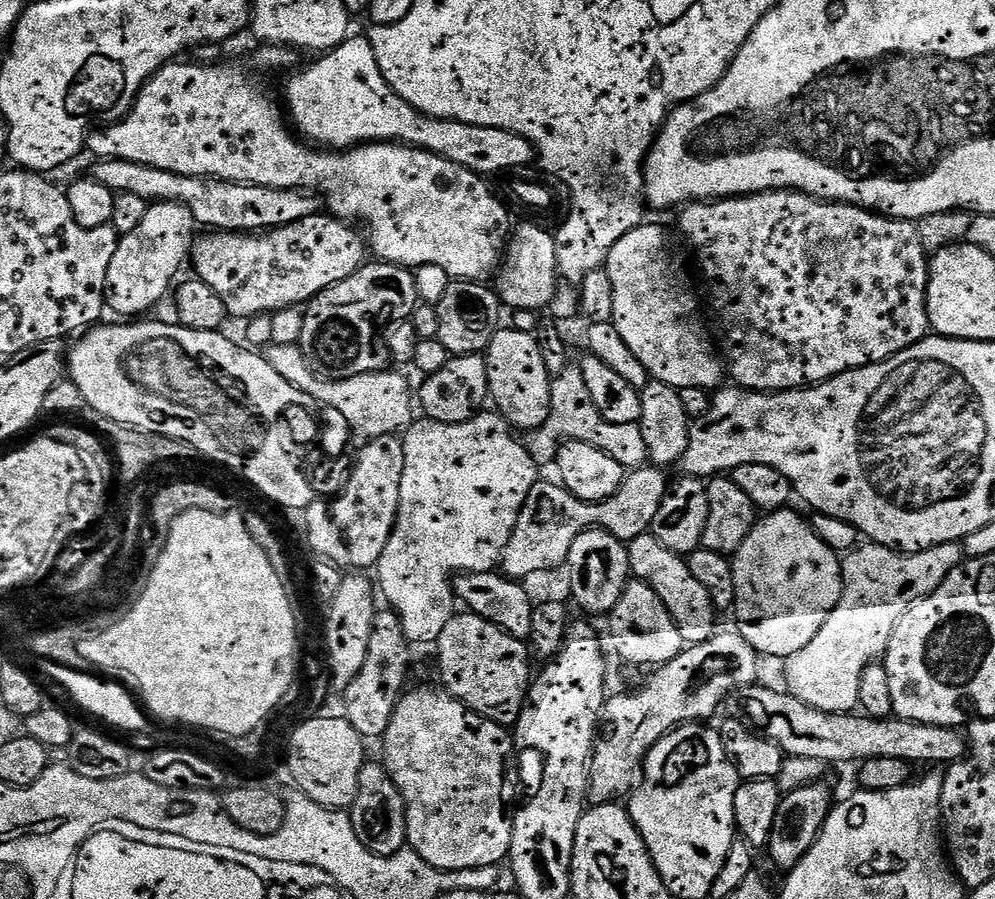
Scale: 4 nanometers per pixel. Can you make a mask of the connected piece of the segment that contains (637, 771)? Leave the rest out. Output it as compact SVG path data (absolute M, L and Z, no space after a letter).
M717 631L706 642L685 647L669 664L659 665L656 672L637 692L627 696L620 692L617 696L609 695L604 702L604 709L600 711L598 725L598 739L592 749L592 765L588 768L588 804L597 808L603 804L624 802L632 795L632 791L639 784L644 766L644 759L648 751L656 745L668 732L679 728L682 724L708 722L712 715L724 704L728 695L741 688L755 685L756 660L758 653L740 636L739 631Z

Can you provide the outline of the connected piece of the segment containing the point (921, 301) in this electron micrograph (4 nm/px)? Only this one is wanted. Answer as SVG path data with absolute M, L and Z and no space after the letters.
M777 190L777 191L774 191L774 192L755 192L755 193L754 193L754 194L753 194L753 195L752 195L752 196L730 196L730 197L728 197L728 199L727 199L727 200L713 200L713 201L711 201L711 202L689 202L689 203L687 203L687 204L685 204L685 205L683 205L683 207L681 207L681 208L680 208L680 209L679 209L679 212L680 212L680 232L681 232L681 234L682 234L682 235L684 235L684 236L685 236L685 238L686 238L686 239L688 239L688 244L689 244L689 246L690 246L690 247L692 247L692 252L693 252L693 254L694 254L694 255L696 255L696 264L697 264L697 266L698 266L698 267L700 267L700 272L701 272L701 274L702 274L702 275L704 275L704 280L705 280L705 282L706 282L706 283L708 283L708 300L707 300L707 296L706 296L706 304L707 304L707 307L708 307L708 304L709 304L709 306L710 306L710 307L712 307L712 316L713 316L713 318L714 318L714 319L716 319L716 324L717 324L717 326L718 326L718 327L720 327L720 340L719 340L719 336L718 336L718 344L719 344L719 347L720 347L720 348L721 348L721 349L722 349L722 359L723 359L723 361L724 361L724 363L725 363L725 365L726 365L726 368L727 368L727 371L728 371L728 372L729 372L729 373L730 373L730 376L733 376L733 378L734 378L734 379L736 379L736 380L733 380L733 381L735 381L735 383L736 383L736 384L737 384L737 385L739 385L739 387L741 387L741 388L746 388L746 389L749 389L749 390L751 390L751 391L753 391L753 392L790 392L790 391L792 391L792 389L793 389L793 388L803 388L803 387L805 387L805 386L811 386L811 385L813 385L813 384L822 384L822 383L824 383L824 381L825 381L825 380L833 380L833 379L834 379L834 377L836 377L836 376L840 376L840 375L841 375L841 374L842 374L842 373L843 373L843 372L849 372L849 371L850 371L850 370L854 370L854 369L855 369L855 368L861 368L861 367L862 367L862 366L866 366L866 365L867 365L867 364L877 364L877 363L878 363L878 362L882 362L882 361L883 361L883 360L889 360L889 359L890 359L890 358L891 358L891 357L892 357L892 356L893 356L893 355L894 355L894 354L898 354L898 353L899 353L899 352L901 352L901 351L902 351L902 350L906 350L906 349L907 349L907 348L909 348L909 347L910 347L910 346L914 346L914 345L915 345L915 344L916 344L916 343L918 343L918 341L919 341L919 340L923 340L923 339L925 339L925 337L927 337L927 336L928 336L928 335L929 335L929 332L930 332L930 325L929 325L929 322L928 322L928 265L929 265L929 263L930 263L930 256L929 256L929 253L927 253L927 252L925 252L925 251L924 251L924 247L923 247L923 246L922 246L922 242L921 242L921 241L920 241L920 230L919 230L919 227L917 227L917 225L916 225L916 224L915 224L915 223L913 223L913 221L911 221L911 220L894 220L894 219L892 219L892 217L890 217L890 216L882 216L882 215L880 215L880 213L878 213L878 212L874 212L874 211L871 211L871 210L869 210L869 209L867 209L867 208L861 208L861 207L859 207L859 206L857 206L857 205L854 205L854 204L842 204L842 203L839 203L839 202L829 202L829 201L827 201L827 200L818 200L818 199L816 199L816 197L814 197L814 196L807 196L807 195L806 195L806 193L805 193L805 192L797 192L797 191L795 191L795 190Z

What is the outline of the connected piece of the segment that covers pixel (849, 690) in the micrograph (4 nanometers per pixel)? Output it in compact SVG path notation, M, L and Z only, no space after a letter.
M861 543L843 557L844 589L838 606L822 622L822 630L814 634L814 639L807 646L802 646L798 654L787 657L784 664L784 680L787 691L797 696L806 706L814 706L823 712L851 713L859 705L858 682L866 666L877 663L888 651L890 634L898 626L898 618L914 602L932 595L938 586L962 563L962 552L959 547L950 544L939 544L930 550L921 552L896 552L893 548L884 548L881 544Z

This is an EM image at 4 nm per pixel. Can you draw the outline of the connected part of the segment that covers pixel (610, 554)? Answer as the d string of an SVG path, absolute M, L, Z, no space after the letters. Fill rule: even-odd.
M591 528L580 534L570 546L564 564L566 569L568 568L570 592L575 602L586 613L594 616L609 615L621 600L632 578L627 545L600 528Z

